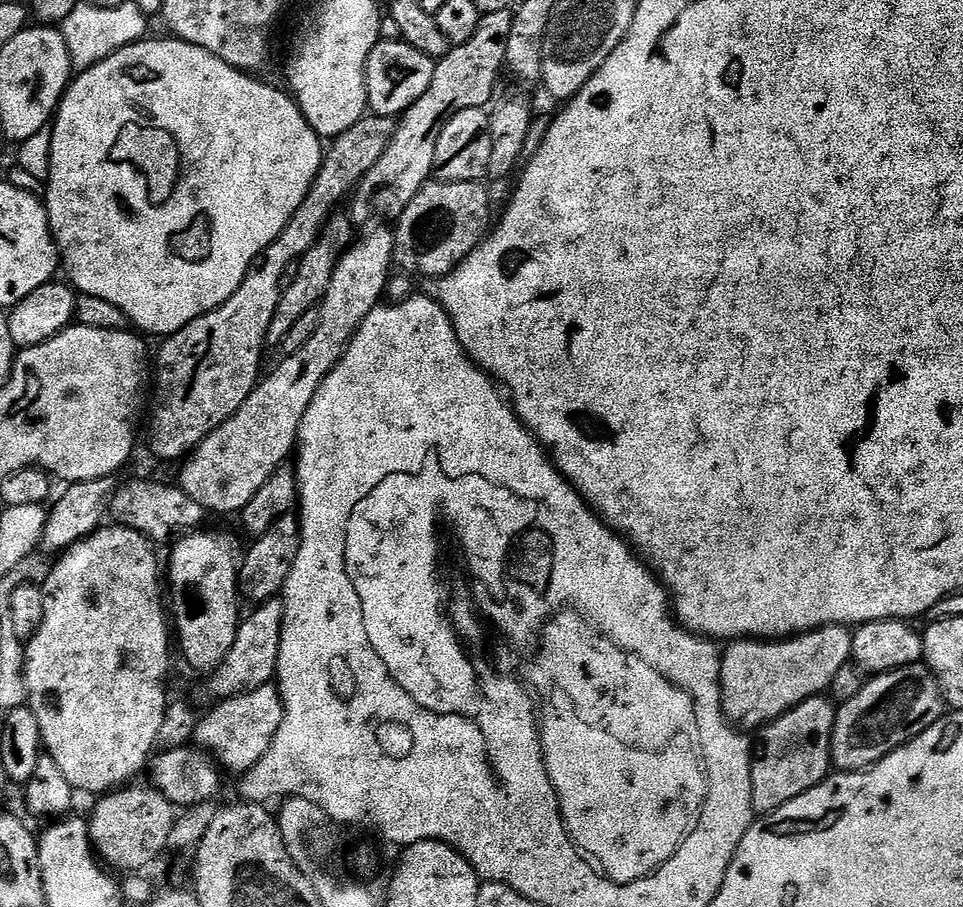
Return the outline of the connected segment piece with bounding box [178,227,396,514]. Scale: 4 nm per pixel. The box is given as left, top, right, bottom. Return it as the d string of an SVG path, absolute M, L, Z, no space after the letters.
M391 227L376 228L369 236L364 236L355 241L345 252L342 259L338 262L338 266L334 270L334 278L330 278L330 286L326 290L324 299L318 305L320 314L320 321L318 322L318 330L314 330L314 338L310 338L310 342L306 342L306 346L302 346L302 350L298 350L294 354L284 356L281 359L281 364L273 370L272 373L265 375L257 384L256 389L250 394L250 398L246 398L246 402L242 402L242 406L238 406L236 413L226 422L222 422L222 426L218 426L211 432L207 438L202 441L197 448L183 461L182 467L184 469L180 472L180 480L178 479L179 487L184 489L186 494L190 494L190 498L194 498L194 502L198 502L198 506L202 506L205 513L212 514L212 512L232 512L232 514L239 514L244 507L250 502L250 498L254 498L254 494L258 494L258 490L262 490L262 486L266 486L266 482L274 474L274 470L280 468L280 465L289 459L288 455L293 455L294 449L297 447L300 438L300 427L302 426L302 418L306 414L306 410L310 410L310 402L314 402L314 394L318 394L318 390L322 386L322 382L330 373L336 368L336 363L344 357L344 351L350 346L350 342L356 336L356 331L362 326L362 322L366 322L366 318L374 309L385 299L388 290L388 281L394 272L394 246L396 245L396 238Z

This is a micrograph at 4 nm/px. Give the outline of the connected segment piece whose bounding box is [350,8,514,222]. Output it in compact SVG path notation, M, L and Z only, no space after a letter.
M512 8L483 13L478 30L474 30L474 38L453 46L436 61L430 90L426 90L426 94L422 94L422 98L418 98L418 102L414 102L414 106L410 106L410 110L397 119L396 133L390 146L386 146L386 154L374 162L370 174L366 174L366 178L362 178L356 187L350 200L353 221L372 220L375 216L385 216L388 222L399 220L406 206L414 202L414 194L418 194L418 190L422 190L433 179L435 151L443 127L459 111L487 109L493 103L492 95L496 92L500 72L505 71L504 47L506 38L510 38L513 15Z

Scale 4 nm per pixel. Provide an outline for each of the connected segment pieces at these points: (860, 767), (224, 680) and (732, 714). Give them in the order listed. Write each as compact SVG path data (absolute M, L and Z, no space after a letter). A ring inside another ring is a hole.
M921 662L895 668L880 676L865 679L862 690L850 698L850 702L836 709L836 725L832 731L832 768L842 772L863 772L888 756L895 748L907 744L918 734L925 732L945 715L944 695L936 687L936 679L927 664Z
M279 599L265 600L257 612L239 621L234 638L234 646L226 654L216 671L207 677L208 692L217 701L228 700L243 692L254 690L269 683L276 675L278 650L280 649L280 623L284 620L284 606Z
M831 624L804 632L801 636L771 642L755 638L733 640L725 648L720 657L720 706L724 719L740 730L759 730L811 696L827 693L834 674L838 674L838 670L842 670L842 666L852 659L852 632L847 627Z

